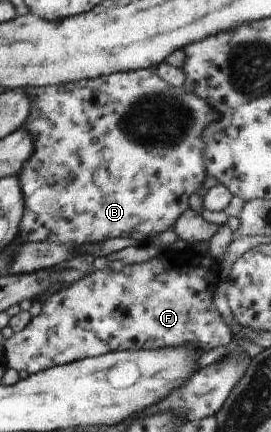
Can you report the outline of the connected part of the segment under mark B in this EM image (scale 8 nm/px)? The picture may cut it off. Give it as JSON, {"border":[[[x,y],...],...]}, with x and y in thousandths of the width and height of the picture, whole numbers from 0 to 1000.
{"border":[[[550,153],[535,160],[509,160],[472,167],[424,167],[399,176],[365,176],[351,183],[299,183],[225,197],[129,199],[89,204],[114,229],[114,262],[92,275],[92,299],[107,303],[122,322],[122,352],[114,363],[85,377],[63,424],[77,424],[77,447],[92,461],[92,493],[77,502],[66,553],[81,560],[181,558],[181,563],[225,563],[225,567],[317,567],[321,563],[365,563],[417,549],[491,549],[506,563],[539,563],[579,549],[598,535],[616,535],[653,514],[661,498],[690,486],[697,477],[697,451],[705,447],[749,444],[749,419],[764,410],[756,391],[756,326],[749,303],[793,280],[793,257],[771,248],[764,234],[727,225],[683,194],[668,201],[638,201],[609,192],[587,174],[579,157]]]}

